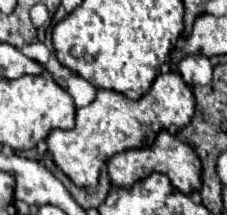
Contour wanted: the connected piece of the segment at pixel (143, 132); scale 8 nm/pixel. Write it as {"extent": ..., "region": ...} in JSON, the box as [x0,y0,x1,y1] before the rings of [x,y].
{"extent":[45,71,195,187],"region":[[[165,71],[165,73],[159,73],[157,75],[157,79],[153,81],[149,93],[145,93],[137,101],[127,99],[121,93],[113,93],[113,91],[107,91],[107,89],[99,89],[95,101],[91,101],[87,107],[79,107],[77,109],[77,125],[71,131],[61,131],[61,129],[51,131],[47,135],[47,139],[45,139],[45,143],[47,143],[47,151],[49,151],[49,157],[53,159],[53,163],[77,187],[97,187],[101,167],[113,155],[117,155],[121,151],[127,151],[127,149],[143,149],[143,147],[149,147],[161,129],[169,129],[171,125],[175,125],[179,129],[185,127],[191,121],[193,111],[195,111],[195,99],[193,99],[193,93],[191,93],[189,85],[185,85],[185,81],[181,81],[181,77],[177,77],[177,73]]]}

